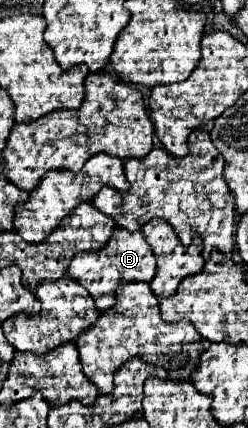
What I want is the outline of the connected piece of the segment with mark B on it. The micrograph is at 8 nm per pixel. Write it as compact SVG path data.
M120 226L114 228L114 234L106 242L104 250L76 254L68 268L68 276L78 280L90 292L98 310L108 310L110 306L114 306L114 292L120 282L138 282L138 280L150 282L154 274L156 274L154 254L146 238L142 238L142 232L140 230L128 232L126 228L120 228Z

